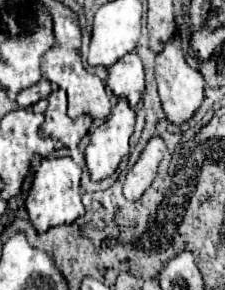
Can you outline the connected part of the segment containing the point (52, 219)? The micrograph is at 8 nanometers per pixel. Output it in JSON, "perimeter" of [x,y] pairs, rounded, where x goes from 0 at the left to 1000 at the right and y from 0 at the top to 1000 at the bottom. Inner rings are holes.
{"perimeter":[[[209,538],[209,545],[173,545],[156,566],[164,566],[156,614],[111,690],[111,724],[129,738],[147,786],[164,793],[164,807],[191,807],[236,779],[324,772],[351,745],[378,738],[378,717],[360,703],[360,669],[351,669],[360,579],[307,538],[289,545]]]}

